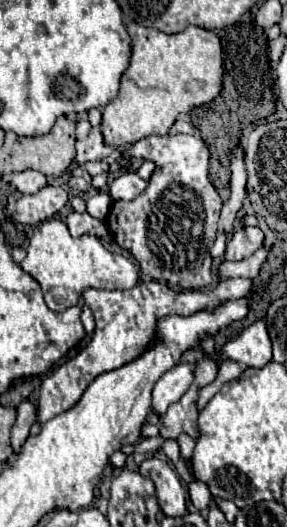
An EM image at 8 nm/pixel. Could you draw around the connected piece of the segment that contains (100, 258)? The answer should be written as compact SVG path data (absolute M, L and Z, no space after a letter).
M46 220L36 226L30 238L28 256L22 260L20 266L42 286L44 300L54 312L62 312L68 306L74 306L86 288L128 290L138 282L136 266L128 258L118 254L116 260L116 256L106 250L96 236L72 238L66 224L60 220Z

